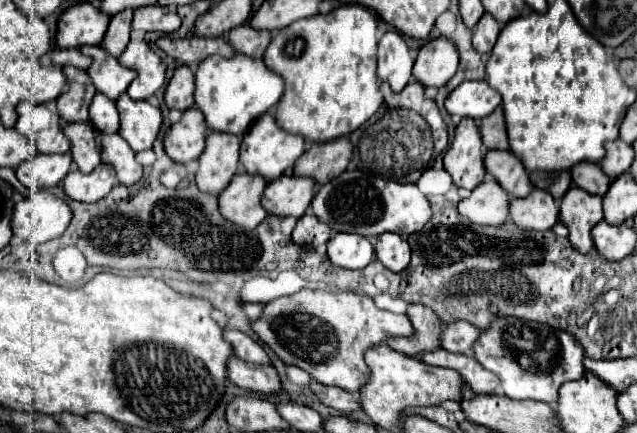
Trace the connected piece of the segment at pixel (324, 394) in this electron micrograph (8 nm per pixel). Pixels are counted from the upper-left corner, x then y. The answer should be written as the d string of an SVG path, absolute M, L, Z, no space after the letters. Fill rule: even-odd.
M312 381L310 387L312 387L312 391L316 393L316 397L318 397L324 405L328 405L328 407L332 407L332 409L338 409L338 411L344 411L344 413L352 413L352 411L362 409L358 395L348 393L348 391L340 389L340 387L322 385L322 383L318 383L318 381Z

